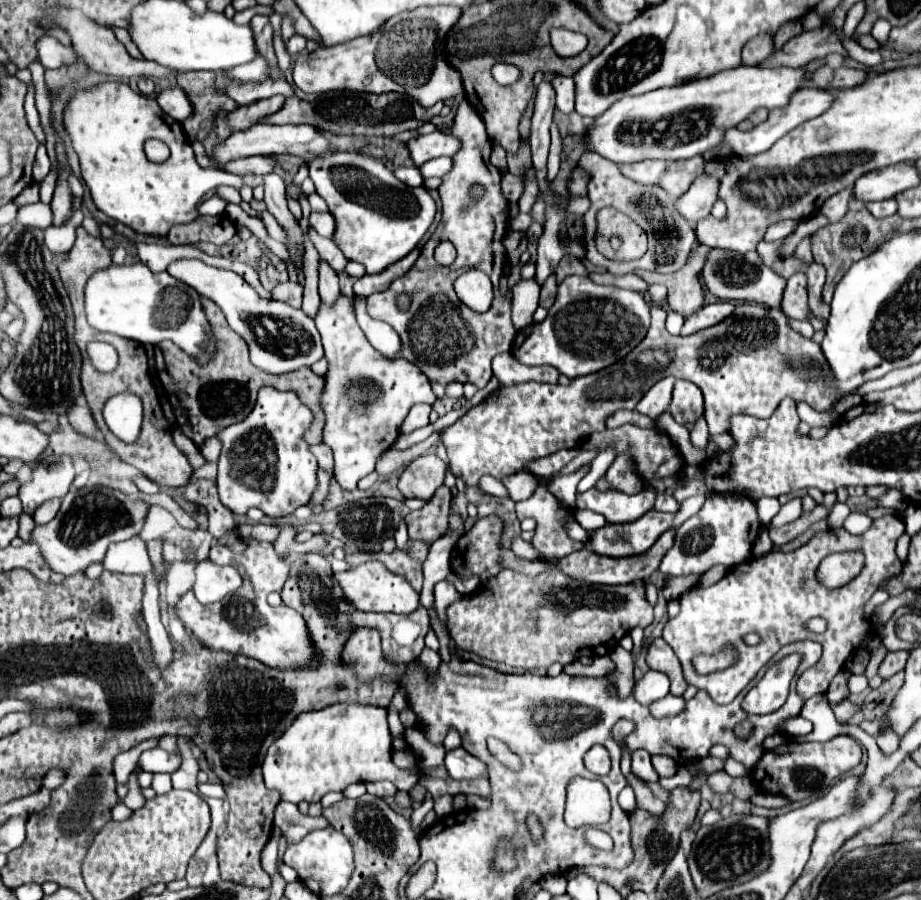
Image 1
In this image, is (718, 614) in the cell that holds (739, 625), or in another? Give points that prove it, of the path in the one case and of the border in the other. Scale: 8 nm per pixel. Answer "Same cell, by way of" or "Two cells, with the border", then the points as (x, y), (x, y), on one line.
Same cell, by way of (727, 621)

